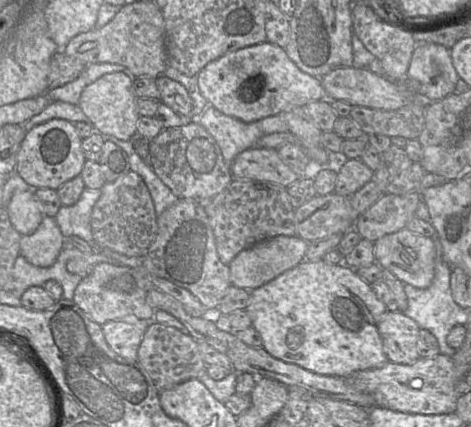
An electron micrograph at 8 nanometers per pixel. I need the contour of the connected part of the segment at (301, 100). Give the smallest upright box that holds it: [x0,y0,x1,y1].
[197,41,326,123]

